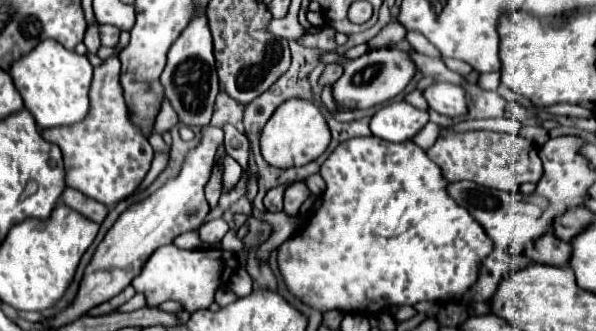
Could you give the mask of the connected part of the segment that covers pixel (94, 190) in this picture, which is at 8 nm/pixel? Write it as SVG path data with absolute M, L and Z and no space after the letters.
M118 55L104 59L100 67L94 67L94 79L90 87L90 115L74 127L52 127L50 131L42 131L42 137L50 143L56 143L62 151L66 185L108 207L128 197L140 185L154 157L148 139L128 117L128 107L122 97L122 87L118 85L118 75Z

